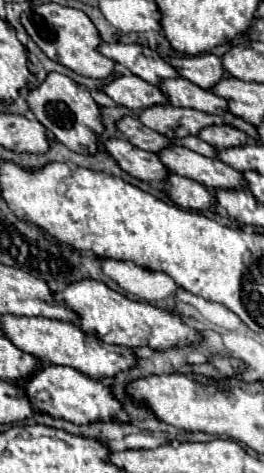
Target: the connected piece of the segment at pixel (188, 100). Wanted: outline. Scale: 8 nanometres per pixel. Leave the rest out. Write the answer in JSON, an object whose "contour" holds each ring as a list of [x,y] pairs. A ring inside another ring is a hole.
{"contour":[[[165,79],[161,85],[161,91],[169,95],[169,103],[175,107],[189,107],[199,109],[213,115],[225,115],[229,111],[227,101],[223,97],[217,97],[211,91],[205,91],[197,87],[195,83],[189,83],[187,79]]]}

